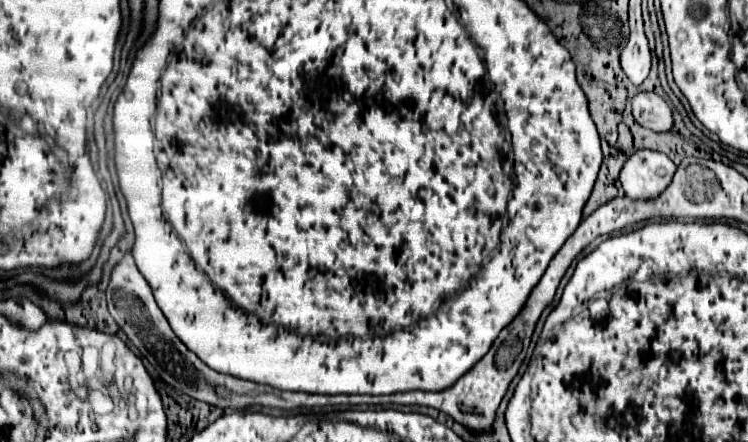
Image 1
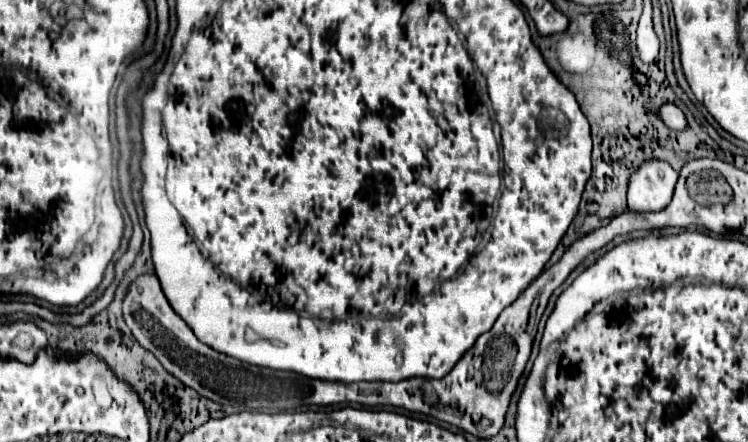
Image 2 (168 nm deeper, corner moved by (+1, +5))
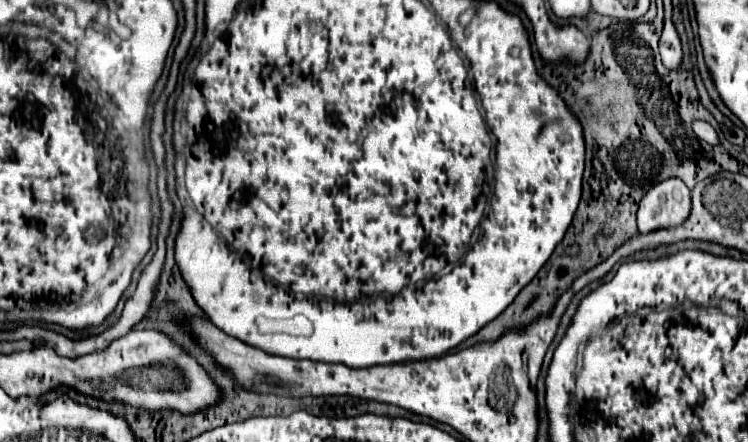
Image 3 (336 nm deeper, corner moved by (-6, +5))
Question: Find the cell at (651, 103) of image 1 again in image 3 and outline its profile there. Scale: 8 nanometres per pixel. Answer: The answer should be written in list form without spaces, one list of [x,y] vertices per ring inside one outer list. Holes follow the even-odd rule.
[[[693,120],[691,128],[693,128],[693,132],[695,132],[697,138],[701,138],[701,140],[705,140],[705,142],[709,142],[709,144],[719,144],[717,132],[715,132],[707,122],[703,122],[703,120]]]

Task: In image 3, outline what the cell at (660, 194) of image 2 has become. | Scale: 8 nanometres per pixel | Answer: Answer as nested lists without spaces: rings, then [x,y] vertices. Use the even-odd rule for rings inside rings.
[[[667,178],[655,184],[651,190],[647,190],[647,194],[643,196],[639,204],[639,212],[637,212],[639,232],[653,232],[655,228],[667,228],[667,226],[681,224],[683,220],[687,220],[689,210],[691,210],[691,198],[689,198],[689,188],[685,186],[685,182],[679,178]]]

